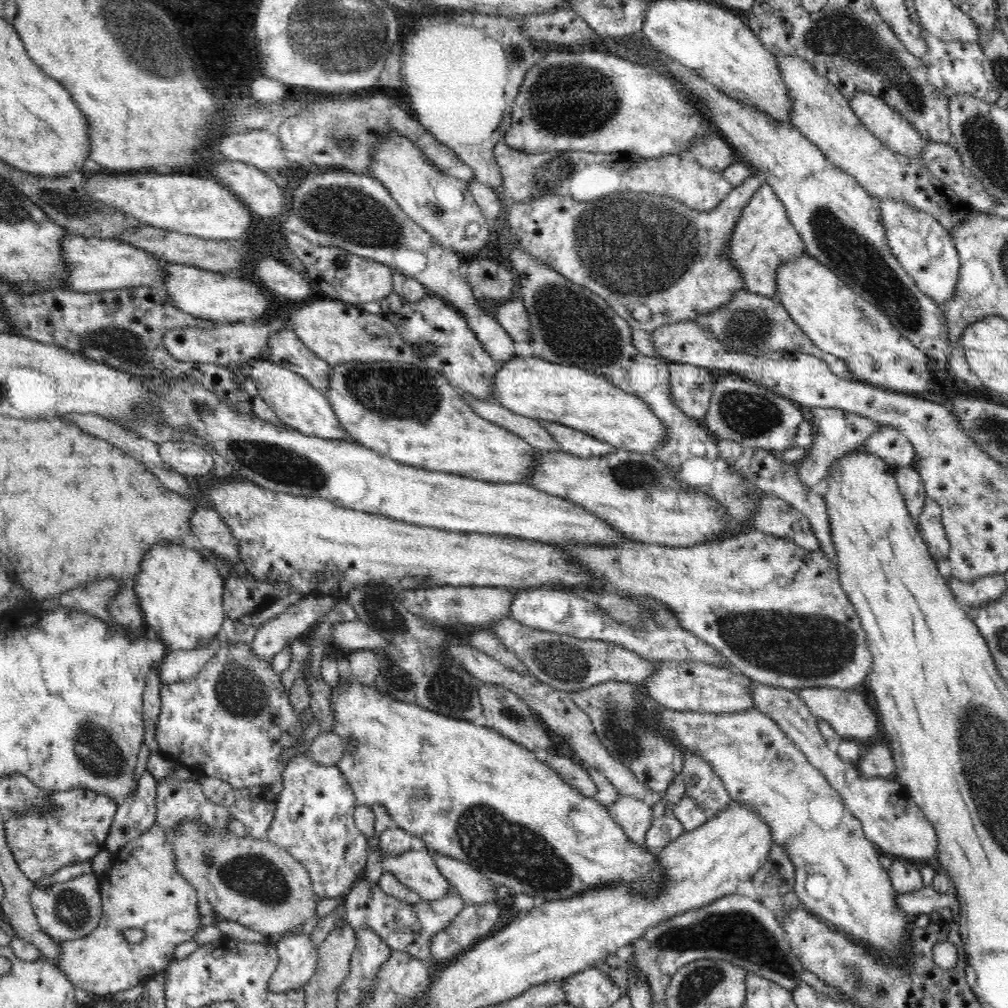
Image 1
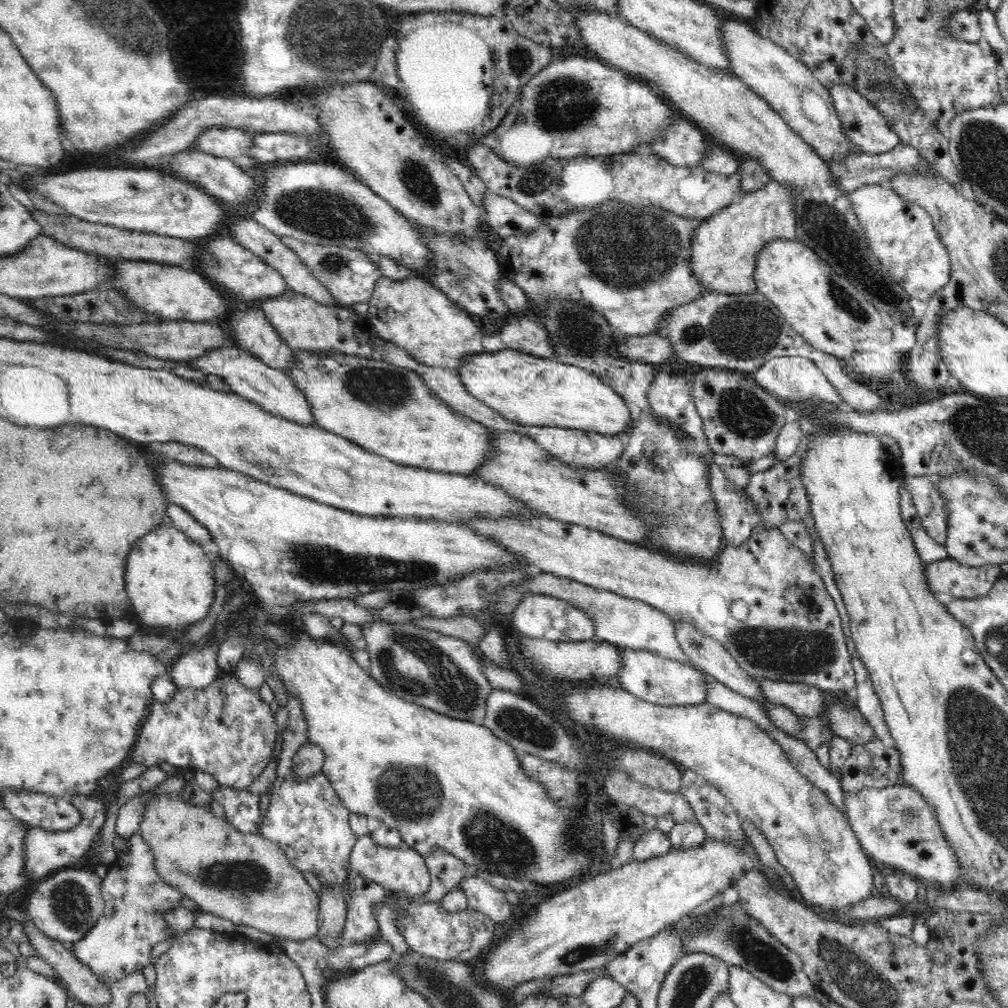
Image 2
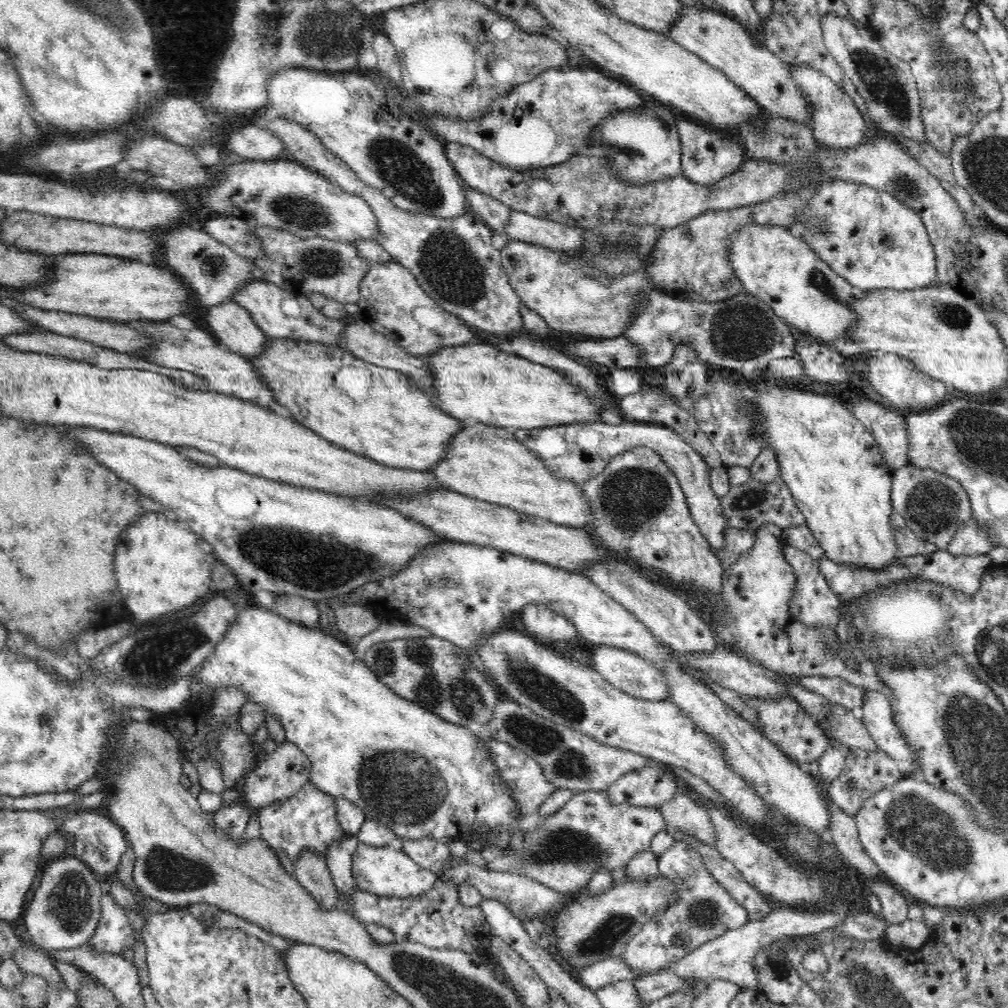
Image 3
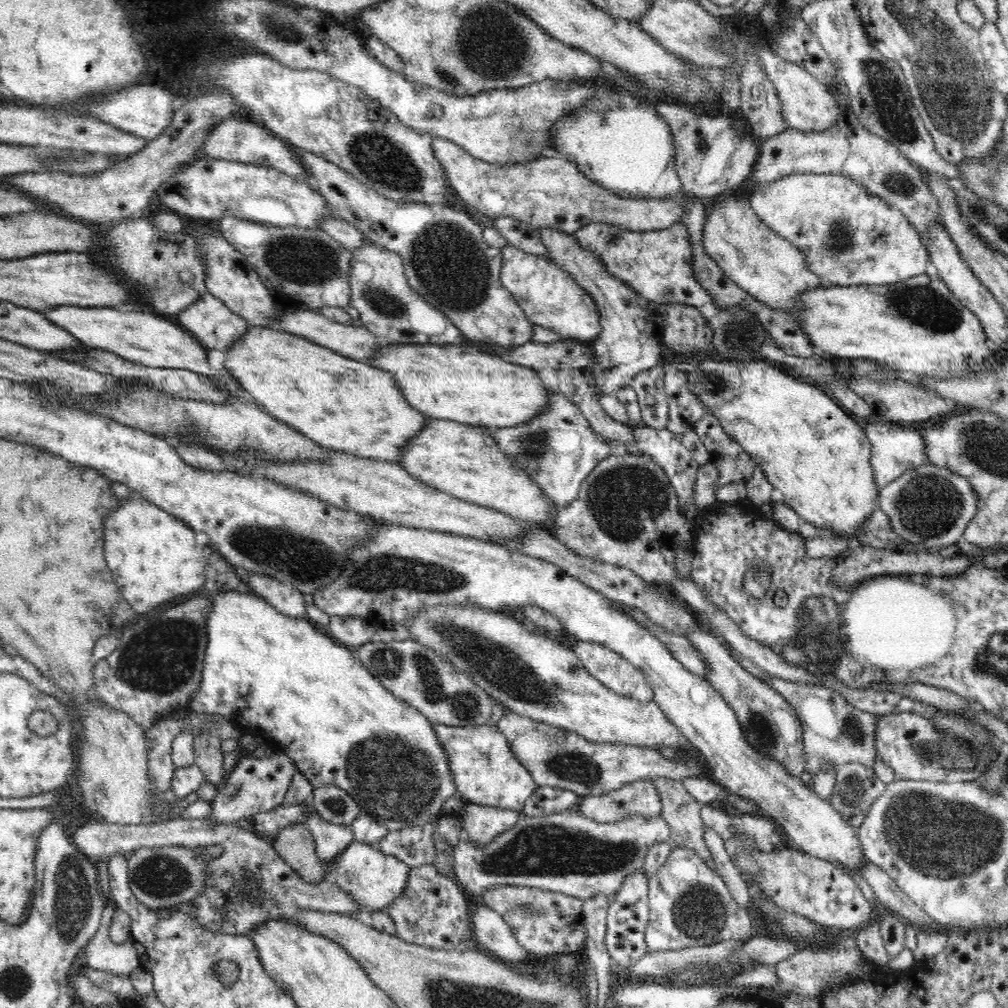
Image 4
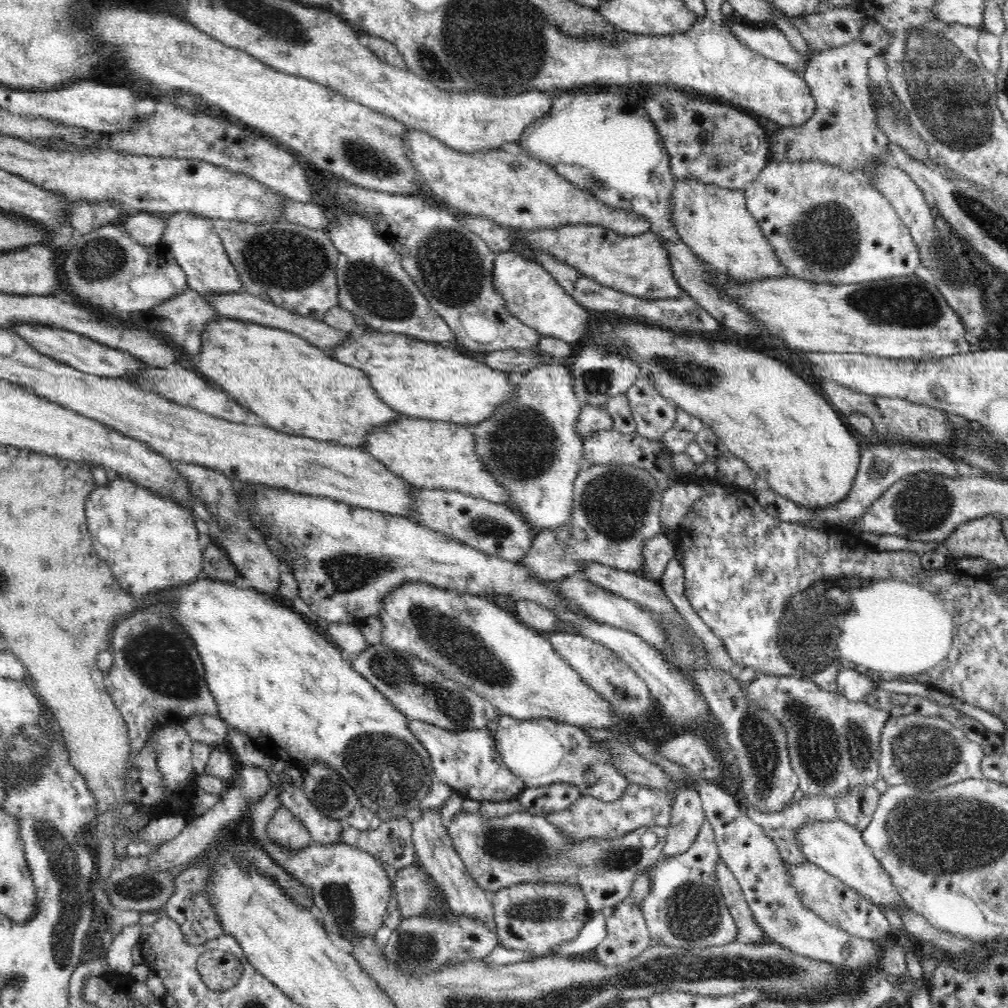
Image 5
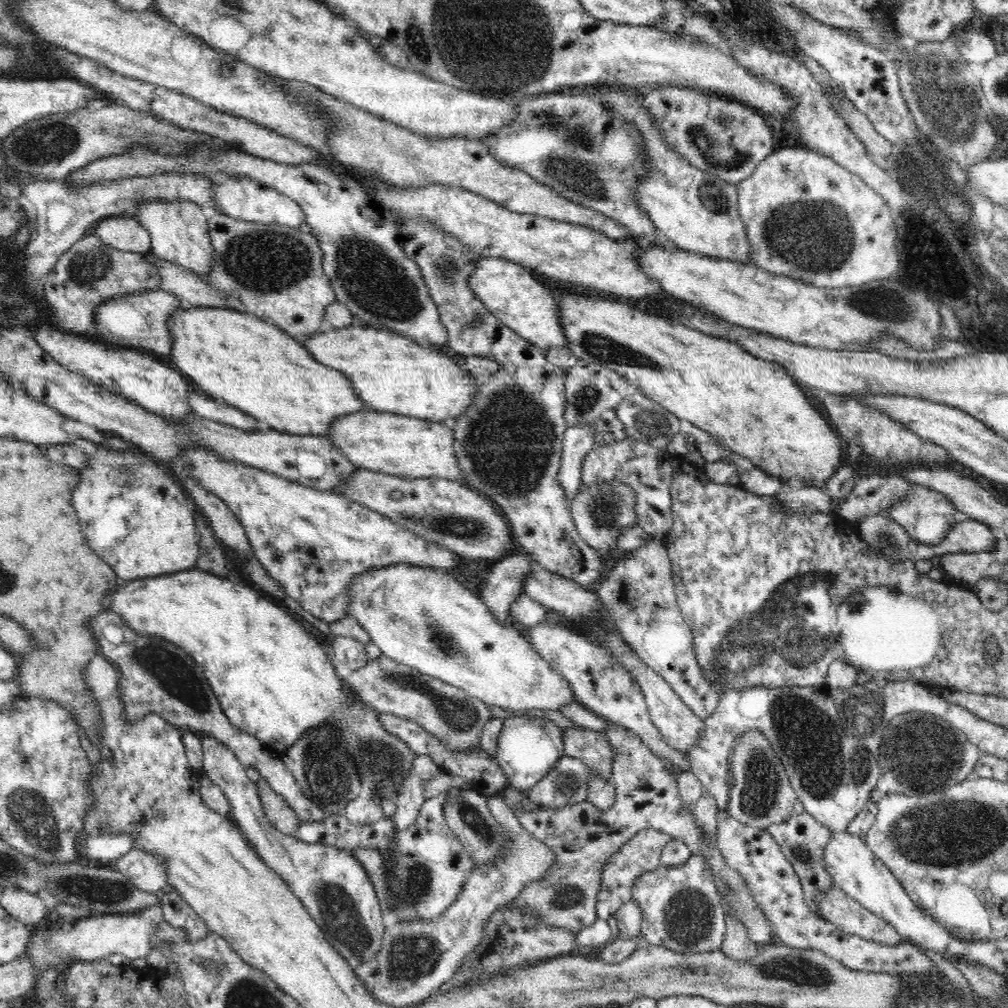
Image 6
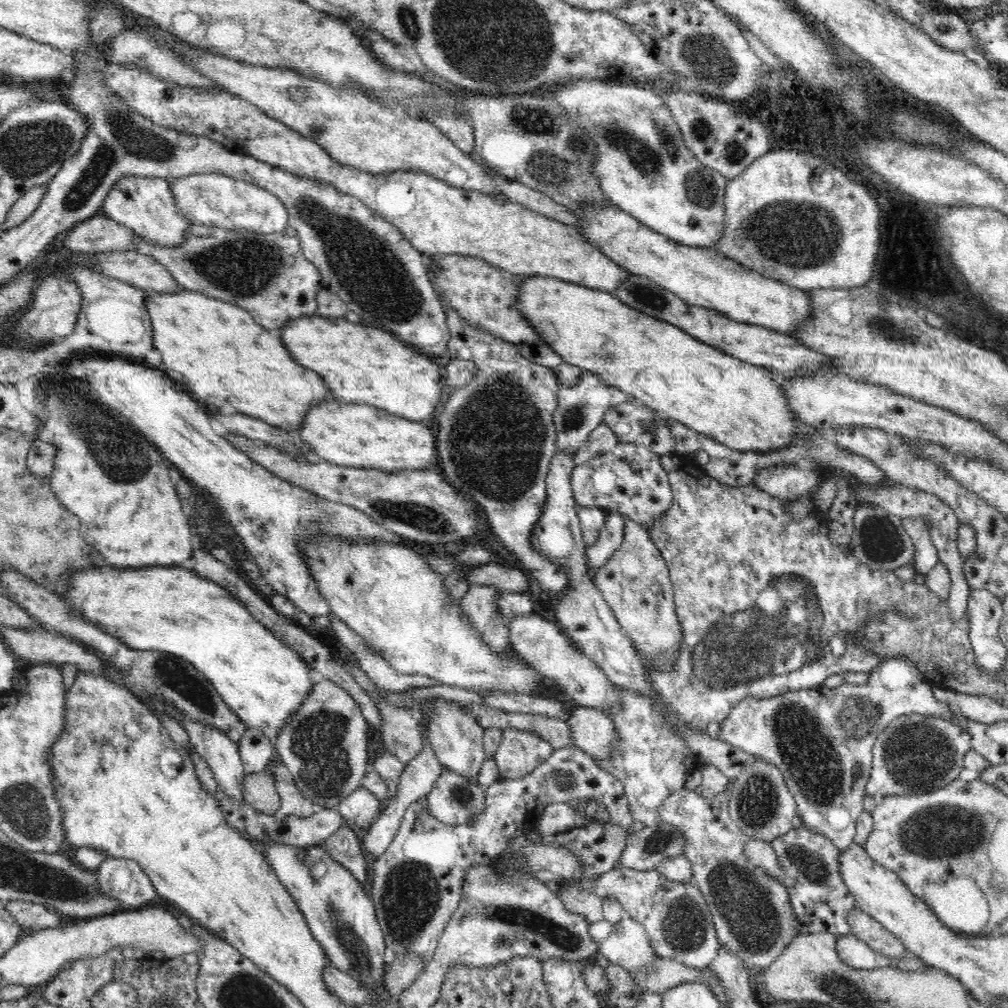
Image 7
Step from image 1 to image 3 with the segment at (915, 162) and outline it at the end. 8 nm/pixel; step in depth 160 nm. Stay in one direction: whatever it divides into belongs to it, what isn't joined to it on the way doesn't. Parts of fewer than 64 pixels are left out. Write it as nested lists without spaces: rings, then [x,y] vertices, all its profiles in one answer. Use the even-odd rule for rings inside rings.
[[[693,5],[691,7],[682,7],[679,14],[681,14],[679,19],[665,32],[668,38],[675,40],[688,52],[696,54],[710,66],[721,70],[730,82],[745,90],[748,96],[770,115],[790,119],[800,123],[800,125],[808,125],[809,127],[811,110],[809,110],[807,98],[801,95],[801,90],[791,77],[790,63],[784,62],[782,58],[778,58],[766,47],[762,47],[757,41],[754,41],[753,37],[738,21],[722,12],[713,11],[712,9],[704,10]]]

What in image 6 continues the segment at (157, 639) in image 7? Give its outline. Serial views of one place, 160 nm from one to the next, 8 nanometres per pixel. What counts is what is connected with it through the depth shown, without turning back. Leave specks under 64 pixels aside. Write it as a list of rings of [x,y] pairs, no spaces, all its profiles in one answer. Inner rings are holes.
[[[195,567],[159,577],[134,579],[114,586],[114,590],[110,590],[106,596],[109,612],[119,614],[130,630],[140,636],[164,638],[188,652],[198,666],[205,670],[209,686],[218,697],[229,722],[236,729],[261,740],[270,752],[283,755],[304,731],[316,730],[318,726],[329,724],[342,733],[342,745],[358,769],[361,782],[372,787],[376,803],[381,804],[381,800],[386,797],[395,800],[402,782],[408,780],[408,775],[414,774],[413,758],[416,753],[408,743],[380,725],[380,713],[370,709],[370,706],[364,706],[359,698],[344,687],[344,681],[336,676],[328,659],[327,643],[318,642],[257,588]]]

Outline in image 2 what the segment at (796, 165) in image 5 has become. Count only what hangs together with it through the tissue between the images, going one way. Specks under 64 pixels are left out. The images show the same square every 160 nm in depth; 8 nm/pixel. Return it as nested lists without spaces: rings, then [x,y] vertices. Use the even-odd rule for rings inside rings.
[[[881,183],[860,186],[848,199],[852,201],[852,211],[868,239],[868,247],[906,294],[927,302],[947,284],[951,279],[949,254],[934,229],[932,217],[922,206],[901,198]]]

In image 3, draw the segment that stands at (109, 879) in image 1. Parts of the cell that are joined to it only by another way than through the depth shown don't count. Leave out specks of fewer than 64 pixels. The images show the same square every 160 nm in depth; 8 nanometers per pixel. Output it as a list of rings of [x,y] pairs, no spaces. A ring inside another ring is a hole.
[[[104,894],[101,898],[100,923],[90,945],[100,953],[120,954],[124,948],[133,949],[138,939],[143,940],[141,934],[132,929],[124,908],[110,894]]]

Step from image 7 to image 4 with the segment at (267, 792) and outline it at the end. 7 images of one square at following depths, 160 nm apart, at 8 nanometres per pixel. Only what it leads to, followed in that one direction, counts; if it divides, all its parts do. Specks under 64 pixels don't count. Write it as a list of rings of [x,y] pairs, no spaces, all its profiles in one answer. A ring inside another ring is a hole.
[[[294,823],[279,830],[271,839],[273,847],[306,882],[317,883],[325,878],[324,865],[317,855],[311,830]]]

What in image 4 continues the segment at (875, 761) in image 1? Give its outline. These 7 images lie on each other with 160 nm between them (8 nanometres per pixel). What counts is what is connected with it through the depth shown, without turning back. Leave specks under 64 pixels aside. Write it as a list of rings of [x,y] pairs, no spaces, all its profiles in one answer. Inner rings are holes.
[[[852,762],[839,766],[836,770],[835,788],[830,804],[856,829],[860,828],[870,806],[886,791],[886,784],[876,776],[874,766]]]

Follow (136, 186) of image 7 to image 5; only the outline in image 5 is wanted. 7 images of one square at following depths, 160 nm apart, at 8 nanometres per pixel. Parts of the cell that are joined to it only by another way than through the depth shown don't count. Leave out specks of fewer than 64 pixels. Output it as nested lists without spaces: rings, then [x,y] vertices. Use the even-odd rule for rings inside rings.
[[[192,213],[162,214],[166,230],[160,245],[168,249],[186,273],[188,286],[200,294],[220,294],[245,291],[236,267],[230,262],[220,236],[214,231],[213,219]]]

